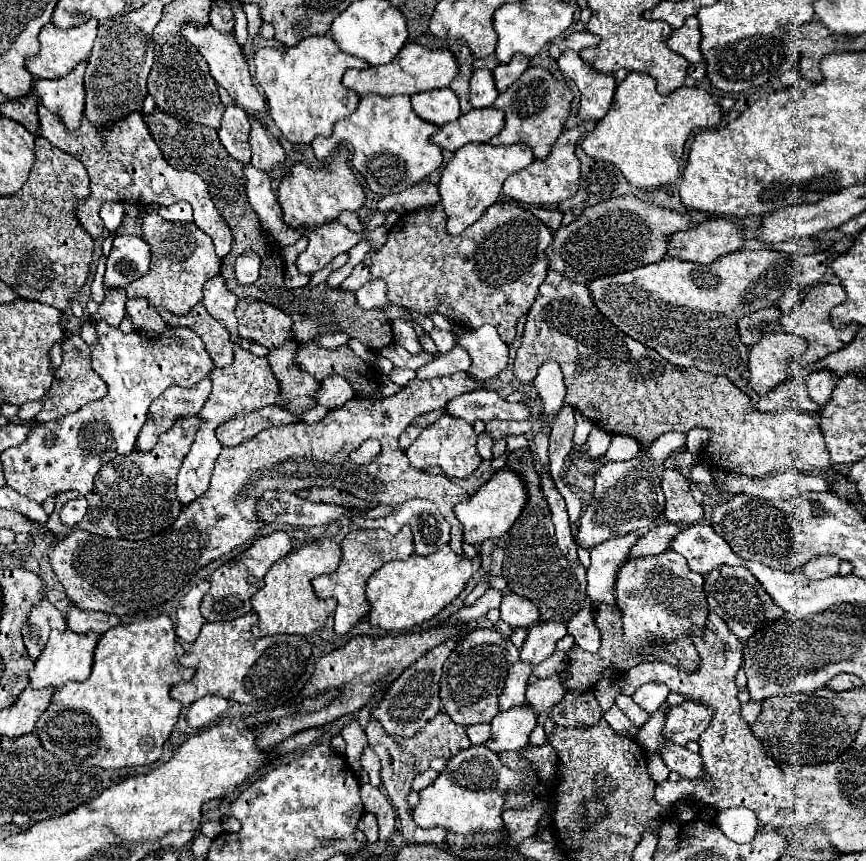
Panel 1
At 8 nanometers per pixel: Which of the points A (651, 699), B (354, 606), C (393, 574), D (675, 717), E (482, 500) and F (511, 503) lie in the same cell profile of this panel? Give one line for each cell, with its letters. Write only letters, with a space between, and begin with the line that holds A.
A
B
C
D
E F

